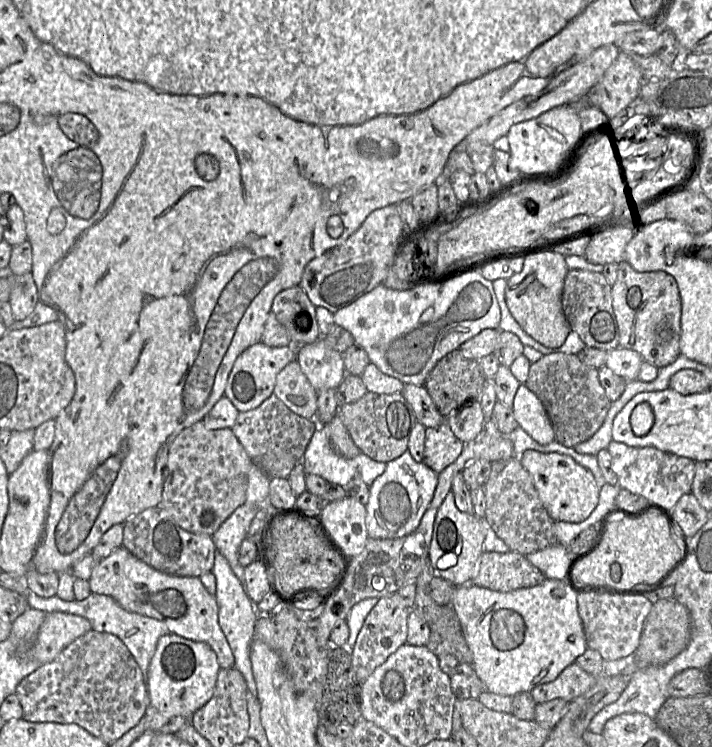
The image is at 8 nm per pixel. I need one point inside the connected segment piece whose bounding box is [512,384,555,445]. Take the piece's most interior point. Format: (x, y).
(529, 412)

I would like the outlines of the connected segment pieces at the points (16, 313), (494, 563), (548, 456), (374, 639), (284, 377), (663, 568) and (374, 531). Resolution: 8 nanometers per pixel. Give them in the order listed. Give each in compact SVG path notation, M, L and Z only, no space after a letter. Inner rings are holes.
M31 272L15 276L8 302L15 321L24 320L34 310L38 292Z
M484 552L472 584L497 592L512 592L543 583L544 574L517 552Z
M526 450L520 456L520 462L531 475L539 498L554 521L580 523L596 508L600 488L591 471L577 463L571 456L557 452Z
M396 593L391 596L380 598L377 604L366 617L351 652L352 666L356 677L361 684L363 684L375 671L375 669L382 665L391 654L393 654L399 647L407 643L407 620L410 610L414 609L408 609L403 604L403 601L398 596L398 593Z
M296 359L277 375L273 394L295 414L316 419L318 391L302 372Z
M646 510L635 516L611 516L602 529L598 545L576 564L572 577L584 584L618 588L653 584L675 566L683 551L683 541L656 510Z
M408 450L397 459L388 462L385 472L369 487L369 500L365 506L368 538L396 539L415 531L434 497L438 475L425 464L416 462Z

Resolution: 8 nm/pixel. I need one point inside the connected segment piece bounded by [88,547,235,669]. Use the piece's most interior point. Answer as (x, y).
(183, 603)

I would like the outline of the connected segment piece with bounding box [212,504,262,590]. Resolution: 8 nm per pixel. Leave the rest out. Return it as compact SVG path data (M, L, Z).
M243 504L238 507L212 535L217 550L227 559L229 565L245 590L244 568L239 563L239 548L248 537L252 520L262 505Z

